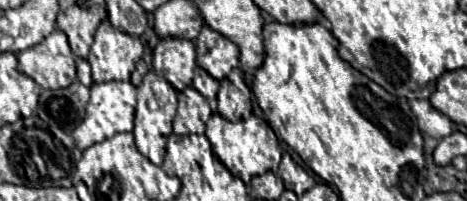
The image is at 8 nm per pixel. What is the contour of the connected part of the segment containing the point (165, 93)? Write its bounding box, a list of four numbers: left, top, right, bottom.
[133,70,177,166]

